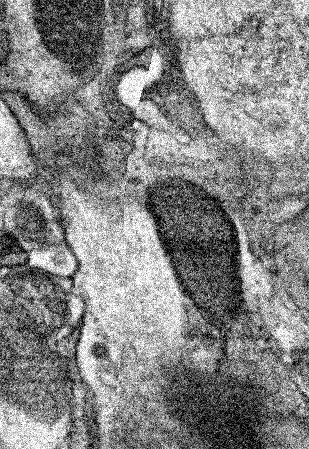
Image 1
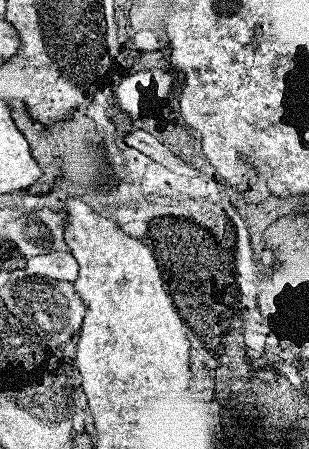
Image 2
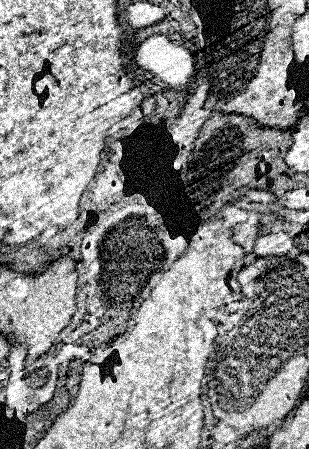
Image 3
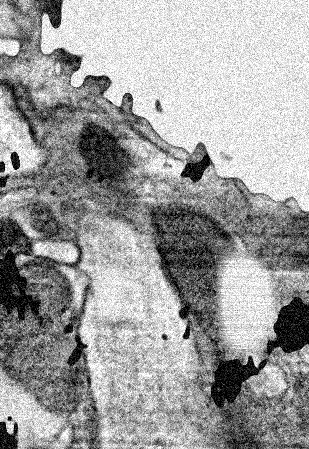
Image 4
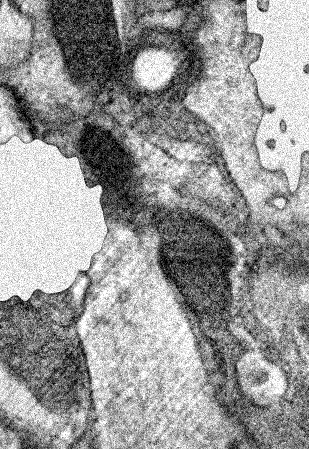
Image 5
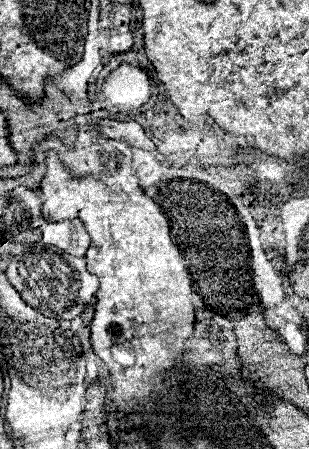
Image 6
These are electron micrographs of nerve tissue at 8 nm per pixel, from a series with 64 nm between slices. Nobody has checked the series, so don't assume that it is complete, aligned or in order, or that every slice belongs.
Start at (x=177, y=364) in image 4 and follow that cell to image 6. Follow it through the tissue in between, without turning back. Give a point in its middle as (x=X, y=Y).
(x=145, y=312)

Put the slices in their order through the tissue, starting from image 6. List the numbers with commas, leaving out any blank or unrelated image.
6, 1, 2, 4, 5, 3

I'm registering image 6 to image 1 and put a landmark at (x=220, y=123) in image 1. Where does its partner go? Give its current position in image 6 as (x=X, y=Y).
(x=232, y=125)

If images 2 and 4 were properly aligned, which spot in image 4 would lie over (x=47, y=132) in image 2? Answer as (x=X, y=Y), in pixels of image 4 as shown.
(x=49, y=115)

